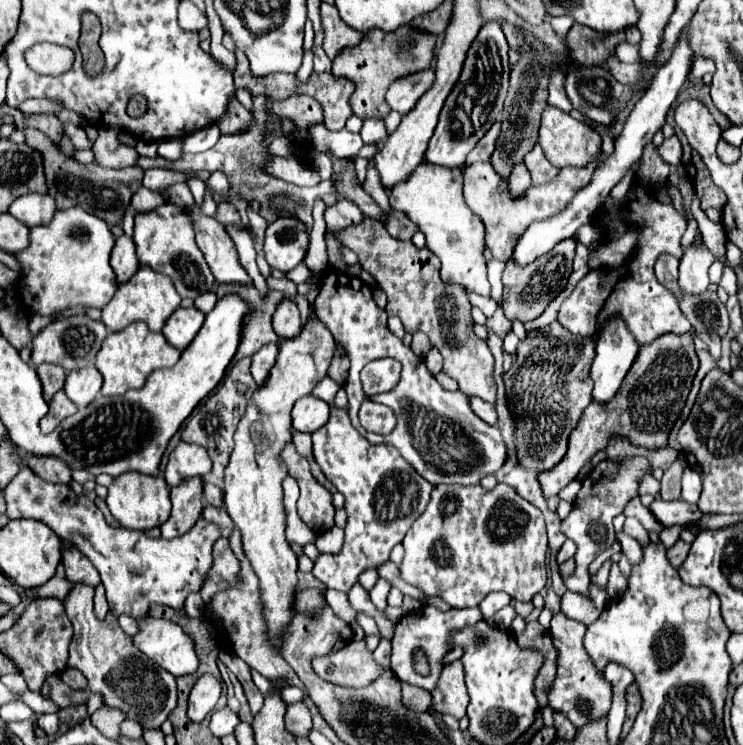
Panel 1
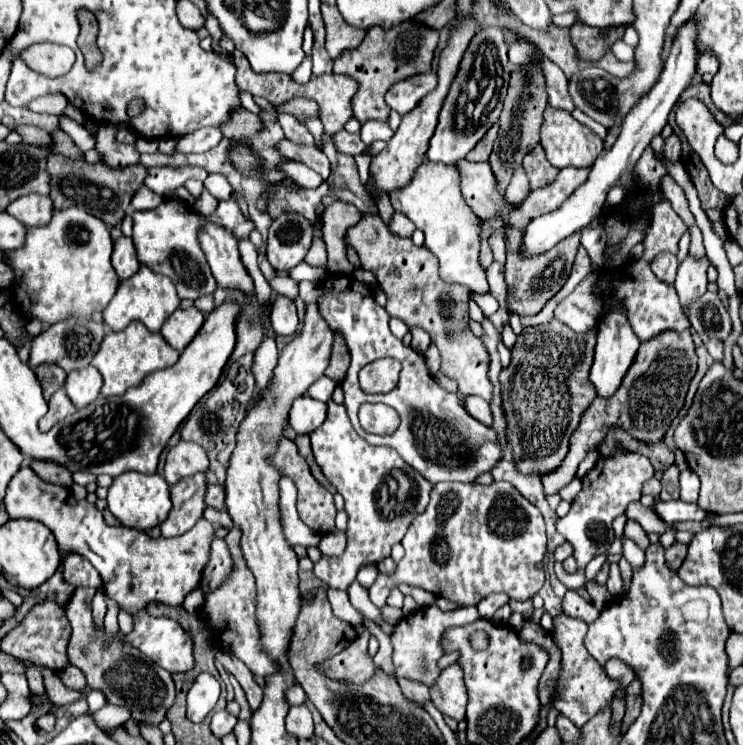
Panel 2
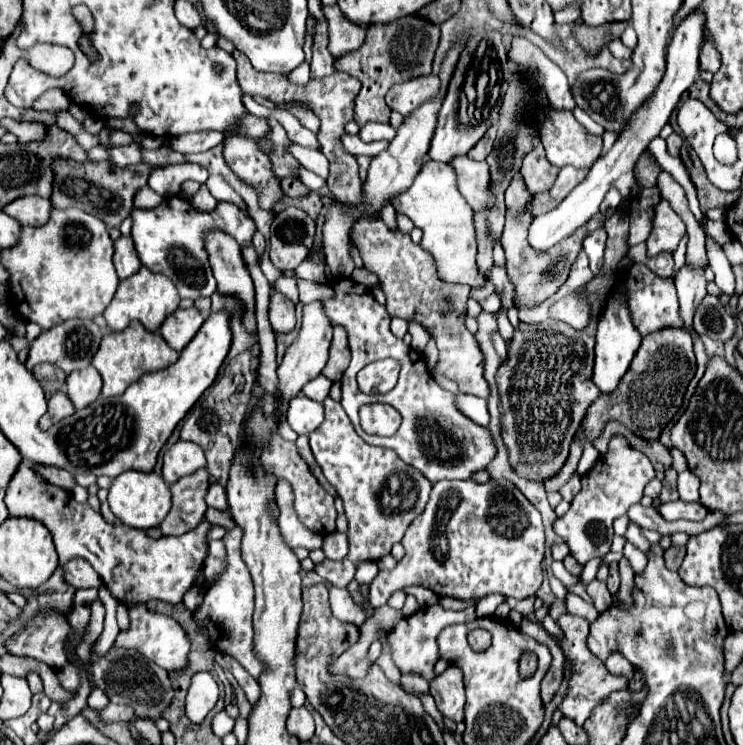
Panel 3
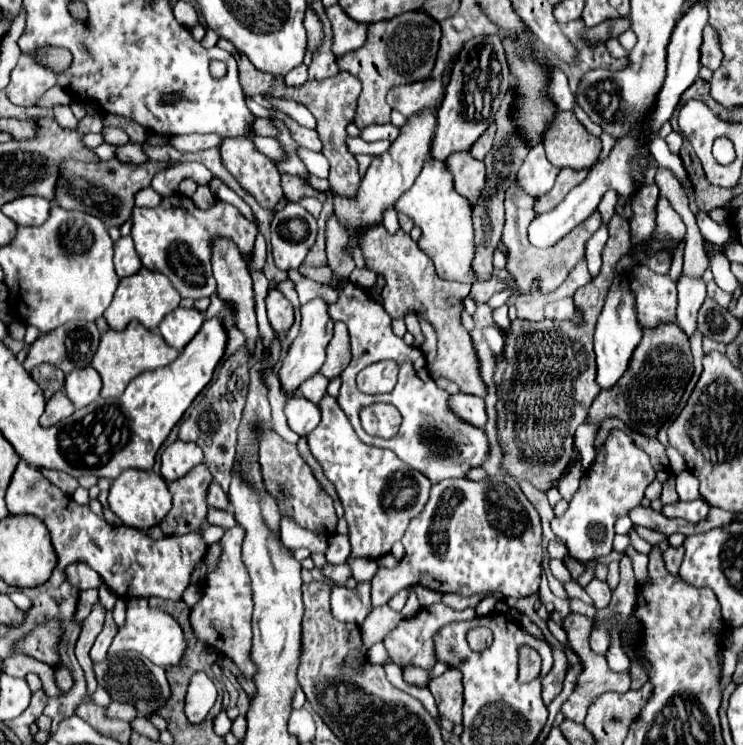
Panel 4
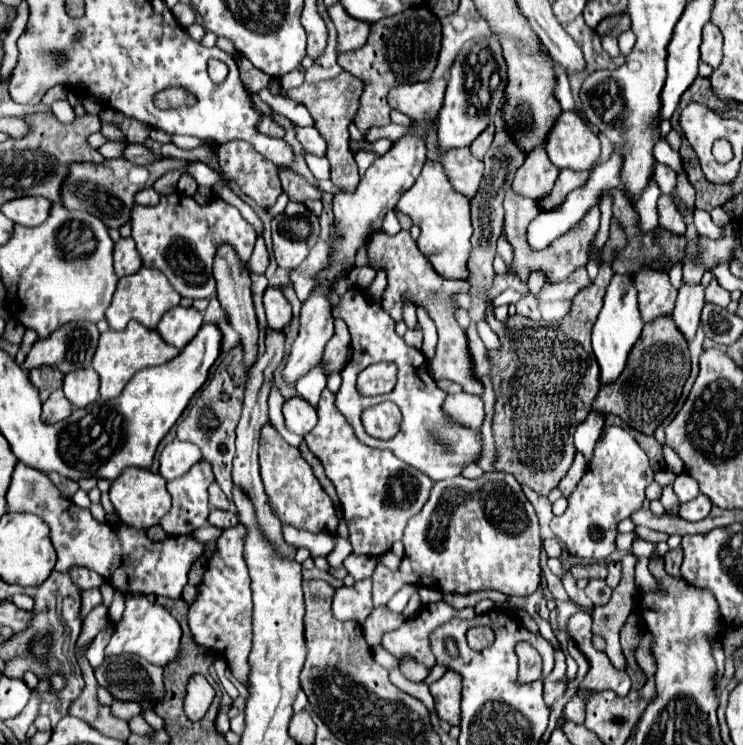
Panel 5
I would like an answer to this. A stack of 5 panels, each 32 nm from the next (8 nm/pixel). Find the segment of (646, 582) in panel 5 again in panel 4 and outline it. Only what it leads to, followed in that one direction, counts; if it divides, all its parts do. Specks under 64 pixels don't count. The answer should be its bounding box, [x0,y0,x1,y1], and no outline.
[626,546,648,580]

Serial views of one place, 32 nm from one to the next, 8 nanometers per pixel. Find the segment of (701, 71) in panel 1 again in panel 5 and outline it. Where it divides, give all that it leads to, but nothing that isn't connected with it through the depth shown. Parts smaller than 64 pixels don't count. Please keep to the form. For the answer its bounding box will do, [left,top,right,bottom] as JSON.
[700,22,722,70]

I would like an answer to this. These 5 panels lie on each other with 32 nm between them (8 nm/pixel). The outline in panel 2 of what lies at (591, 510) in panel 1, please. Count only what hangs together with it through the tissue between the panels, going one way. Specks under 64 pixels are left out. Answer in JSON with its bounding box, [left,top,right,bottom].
[554,452,654,590]

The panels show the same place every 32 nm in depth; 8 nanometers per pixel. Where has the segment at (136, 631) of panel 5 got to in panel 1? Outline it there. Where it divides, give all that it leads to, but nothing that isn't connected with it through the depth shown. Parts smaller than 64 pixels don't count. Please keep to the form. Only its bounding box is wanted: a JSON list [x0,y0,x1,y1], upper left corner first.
[134,620,198,676]

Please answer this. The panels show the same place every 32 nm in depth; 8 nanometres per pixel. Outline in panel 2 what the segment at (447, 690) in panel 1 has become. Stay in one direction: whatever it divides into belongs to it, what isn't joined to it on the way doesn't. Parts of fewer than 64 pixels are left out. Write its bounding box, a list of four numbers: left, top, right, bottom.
[430,662,466,720]

